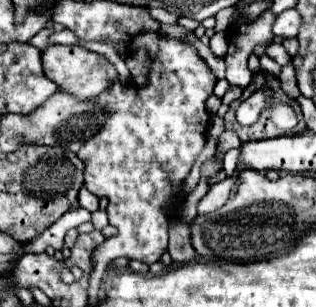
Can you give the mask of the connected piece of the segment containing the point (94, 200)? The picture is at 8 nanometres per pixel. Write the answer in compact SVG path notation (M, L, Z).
M81 186L79 190L79 204L91 212L95 212L99 208L99 198L95 194L91 194L85 186Z

